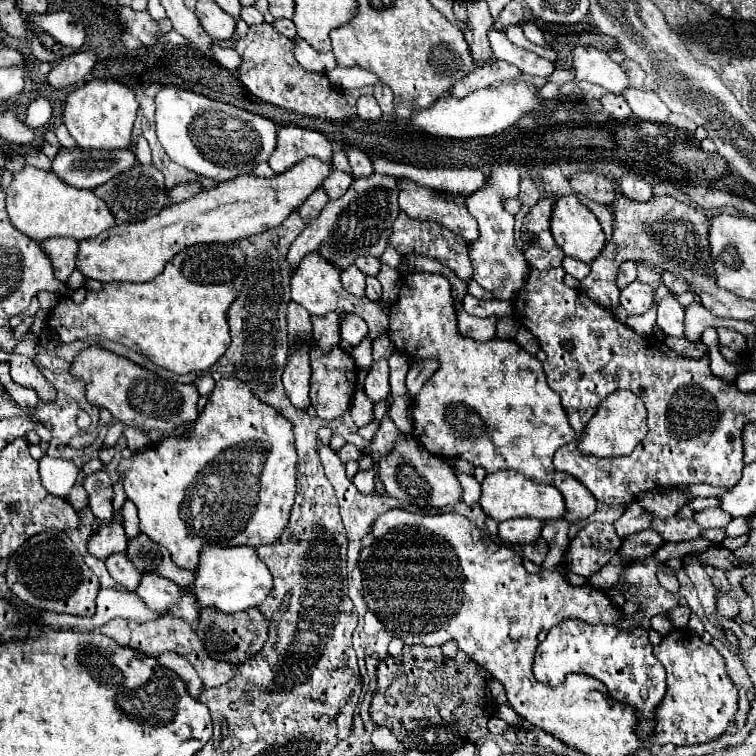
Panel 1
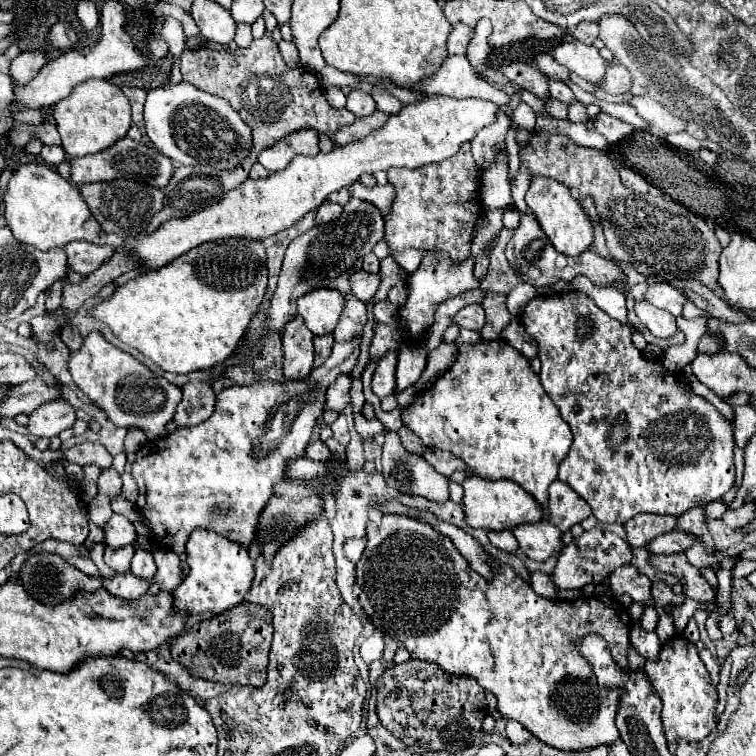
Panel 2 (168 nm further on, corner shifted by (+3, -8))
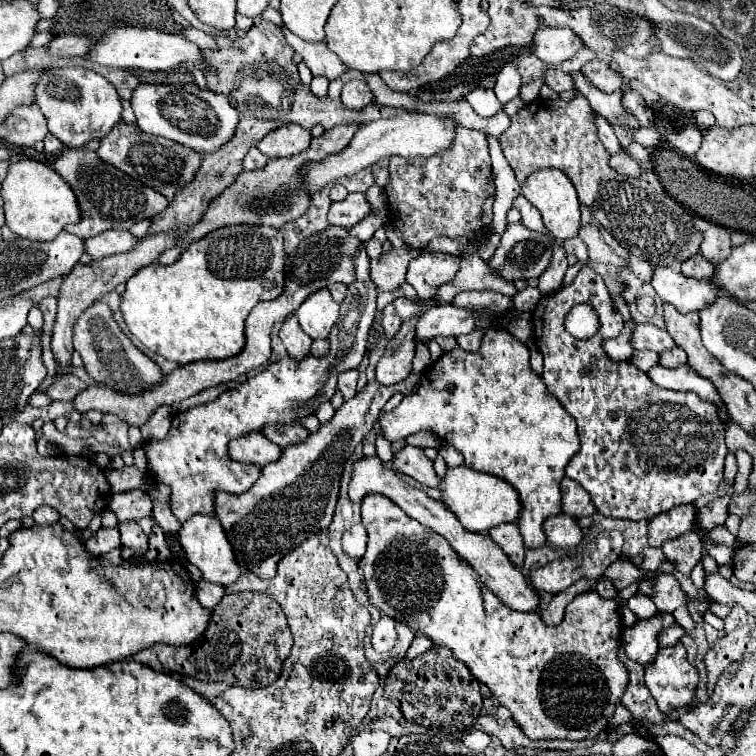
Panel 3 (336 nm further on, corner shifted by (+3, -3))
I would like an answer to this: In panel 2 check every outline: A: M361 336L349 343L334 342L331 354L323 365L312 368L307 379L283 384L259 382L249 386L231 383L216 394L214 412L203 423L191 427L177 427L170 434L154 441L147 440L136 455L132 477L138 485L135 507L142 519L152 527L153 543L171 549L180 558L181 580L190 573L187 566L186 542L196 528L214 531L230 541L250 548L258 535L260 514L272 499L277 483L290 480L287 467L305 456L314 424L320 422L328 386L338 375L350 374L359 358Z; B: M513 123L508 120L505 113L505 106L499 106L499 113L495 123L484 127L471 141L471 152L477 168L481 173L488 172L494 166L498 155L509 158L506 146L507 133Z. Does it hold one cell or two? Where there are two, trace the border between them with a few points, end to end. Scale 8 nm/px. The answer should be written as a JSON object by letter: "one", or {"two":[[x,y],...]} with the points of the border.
{"A":"one","B":"one"}

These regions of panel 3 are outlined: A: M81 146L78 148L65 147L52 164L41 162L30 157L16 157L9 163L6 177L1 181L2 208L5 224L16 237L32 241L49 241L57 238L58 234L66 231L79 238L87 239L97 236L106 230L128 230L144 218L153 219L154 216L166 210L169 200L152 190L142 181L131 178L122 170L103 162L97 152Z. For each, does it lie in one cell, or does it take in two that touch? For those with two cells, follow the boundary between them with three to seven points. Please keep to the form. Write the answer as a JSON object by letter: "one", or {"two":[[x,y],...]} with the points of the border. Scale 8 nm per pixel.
{"A":{"two":[[51,165],[73,191],[79,208],[78,220],[68,224],[65,230]]}}

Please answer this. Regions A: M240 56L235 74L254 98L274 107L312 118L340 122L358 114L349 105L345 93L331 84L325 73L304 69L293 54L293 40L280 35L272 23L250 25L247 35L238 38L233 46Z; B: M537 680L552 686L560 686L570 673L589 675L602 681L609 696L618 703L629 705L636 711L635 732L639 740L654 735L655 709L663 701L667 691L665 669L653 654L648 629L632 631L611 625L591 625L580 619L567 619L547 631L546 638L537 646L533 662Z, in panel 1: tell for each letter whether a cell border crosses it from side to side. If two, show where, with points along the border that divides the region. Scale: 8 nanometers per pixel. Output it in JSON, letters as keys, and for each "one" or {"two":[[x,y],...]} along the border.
{"A":"one","B":"one"}

